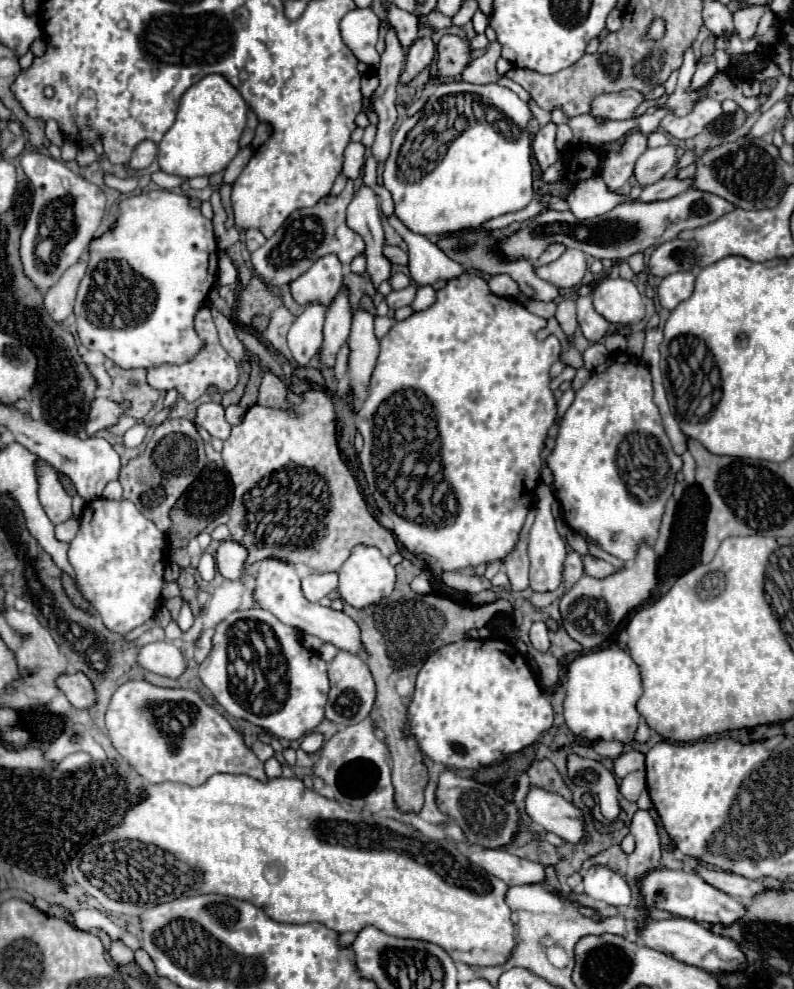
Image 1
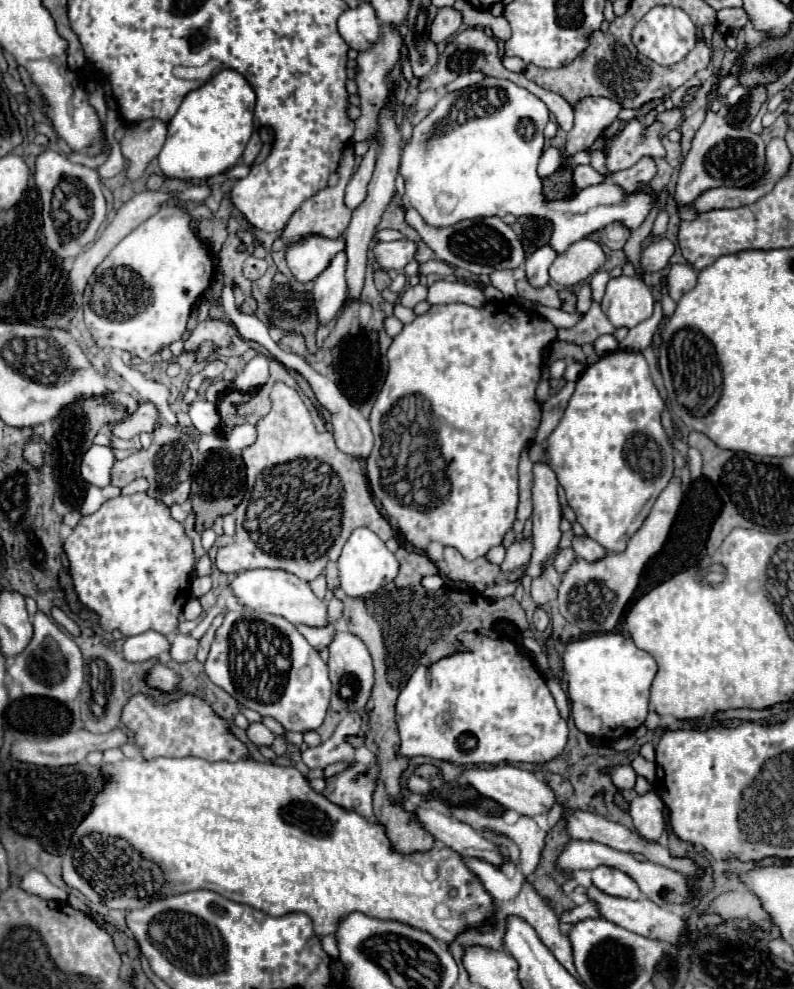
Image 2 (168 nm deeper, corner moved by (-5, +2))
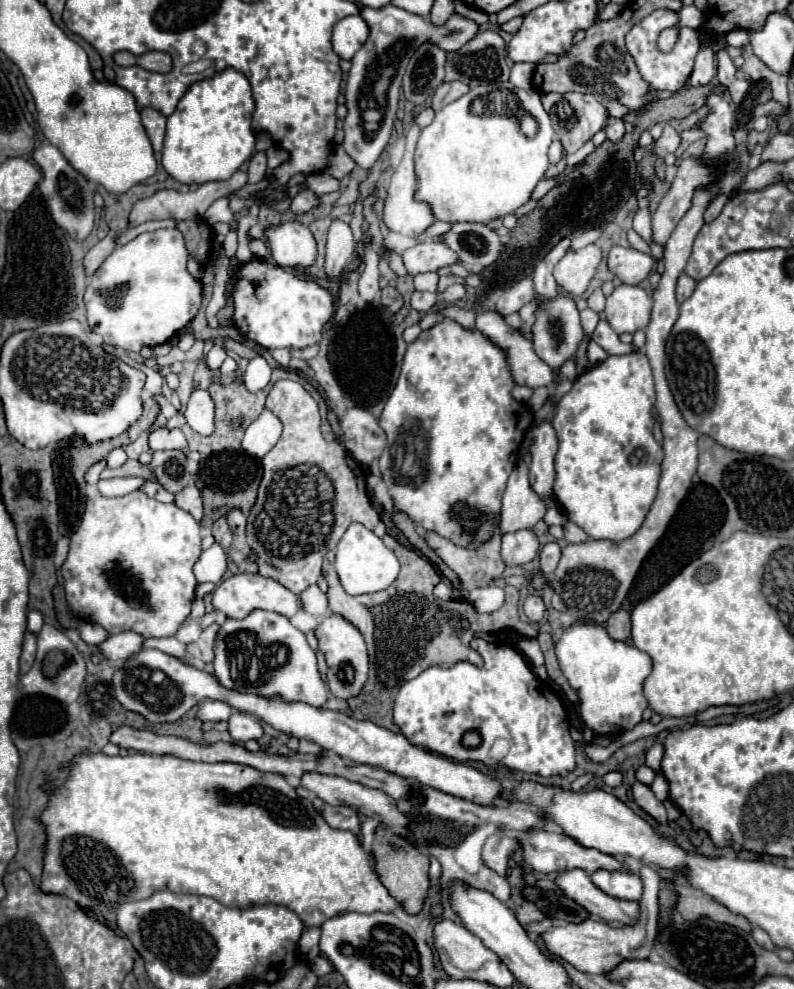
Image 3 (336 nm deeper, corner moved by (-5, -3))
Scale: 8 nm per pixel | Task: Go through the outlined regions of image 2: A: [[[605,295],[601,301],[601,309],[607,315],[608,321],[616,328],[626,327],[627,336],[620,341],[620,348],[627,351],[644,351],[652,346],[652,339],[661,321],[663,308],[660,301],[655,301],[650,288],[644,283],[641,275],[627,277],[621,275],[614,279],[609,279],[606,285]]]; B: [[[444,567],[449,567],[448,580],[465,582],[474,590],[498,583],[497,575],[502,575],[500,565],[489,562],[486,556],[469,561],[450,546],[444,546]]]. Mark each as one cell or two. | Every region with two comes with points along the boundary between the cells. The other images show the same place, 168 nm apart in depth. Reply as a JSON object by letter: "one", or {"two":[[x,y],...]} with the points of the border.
{"A":{"two":[[654,300],[654,309],[651,315],[628,330]]},"B":"one"}

